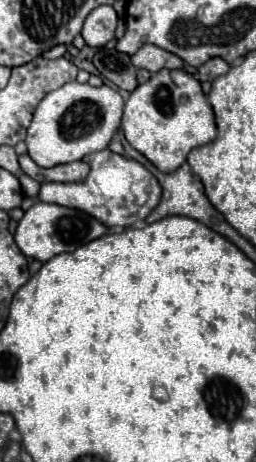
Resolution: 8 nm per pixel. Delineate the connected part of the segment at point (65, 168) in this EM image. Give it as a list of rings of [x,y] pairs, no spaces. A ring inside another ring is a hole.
[[[23,154],[23,156],[19,156],[19,166],[27,176],[37,180],[39,184],[43,180],[45,182],[81,182],[89,174],[89,166],[83,160],[59,164],[57,168],[41,168],[27,154]]]

